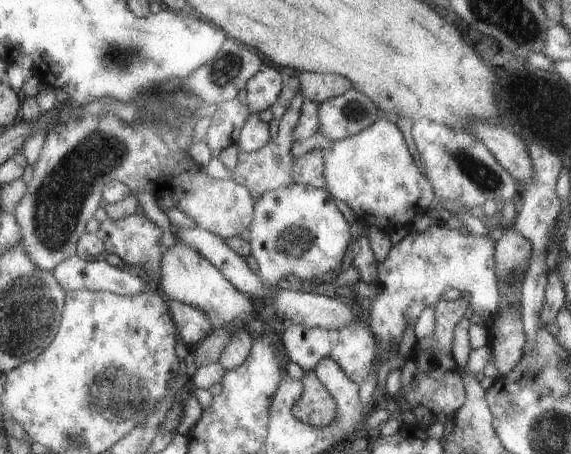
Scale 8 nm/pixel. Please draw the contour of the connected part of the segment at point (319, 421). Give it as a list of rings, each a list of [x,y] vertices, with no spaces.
[[[314,369],[304,371],[304,374],[300,378],[303,385],[301,396],[291,407],[291,412],[298,421],[314,427],[324,427],[336,416],[334,400],[315,376]]]

